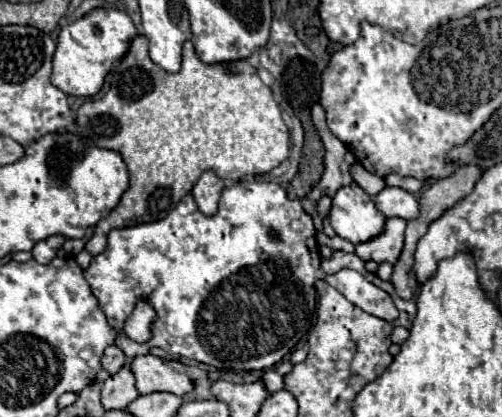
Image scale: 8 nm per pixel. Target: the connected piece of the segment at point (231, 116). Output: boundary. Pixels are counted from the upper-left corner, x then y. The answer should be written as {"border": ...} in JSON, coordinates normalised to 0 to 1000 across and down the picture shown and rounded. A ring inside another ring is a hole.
{"border":[[[269,89],[257,122],[229,156],[221,213],[189,242],[169,242],[153,266],[157,329],[181,338],[189,353],[241,367],[257,405],[257,453],[245,463],[237,492],[189,540],[185,568],[169,583],[181,612],[197,612],[213,588],[213,559],[221,549],[245,549],[277,535],[305,535],[357,487],[361,472],[380,463],[384,444],[404,410],[424,410],[440,429],[480,429],[492,420],[520,420],[548,405],[576,376],[576,314],[560,285],[560,266],[544,237],[544,223],[512,185],[512,165],[496,146],[460,146],[436,156],[412,156],[392,141],[384,103],[373,98],[363,115],[363,153],[357,175],[341,180],[297,141],[293,94]]]}

